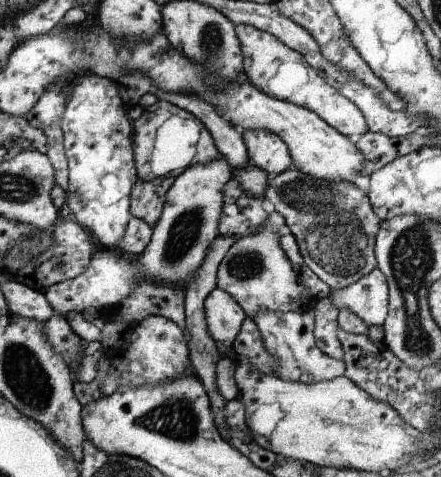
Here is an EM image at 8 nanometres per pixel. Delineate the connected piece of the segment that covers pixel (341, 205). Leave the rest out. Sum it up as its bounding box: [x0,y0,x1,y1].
[264,166,380,292]

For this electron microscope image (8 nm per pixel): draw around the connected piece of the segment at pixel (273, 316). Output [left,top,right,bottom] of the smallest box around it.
[252,312,345,383]

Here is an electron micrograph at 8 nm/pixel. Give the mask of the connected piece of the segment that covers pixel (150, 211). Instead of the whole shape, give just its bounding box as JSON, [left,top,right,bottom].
[129,175,175,228]

